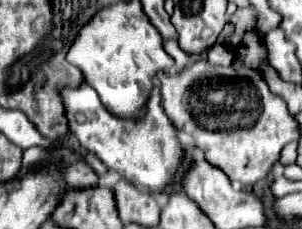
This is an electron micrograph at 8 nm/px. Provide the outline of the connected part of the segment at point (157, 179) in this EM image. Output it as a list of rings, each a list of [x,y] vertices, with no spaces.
[[[86,82],[76,88],[60,88],[60,98],[66,110],[70,134],[78,138],[82,148],[96,154],[108,170],[118,172],[136,188],[144,188],[148,192],[158,192],[174,180],[180,170],[182,146],[174,134],[172,122],[166,118],[160,106],[160,88],[152,90],[142,118],[112,116],[100,102],[96,90],[92,90],[92,86]]]

